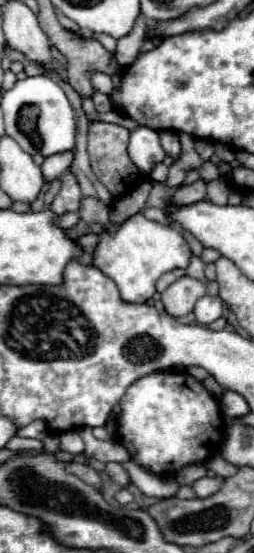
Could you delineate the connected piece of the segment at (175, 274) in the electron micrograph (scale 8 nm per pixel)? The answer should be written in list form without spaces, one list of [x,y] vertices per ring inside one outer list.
[[[171,270],[167,274],[163,274],[159,280],[157,280],[157,292],[163,292],[169,284],[173,284],[177,278],[181,278],[185,274],[185,270]]]

